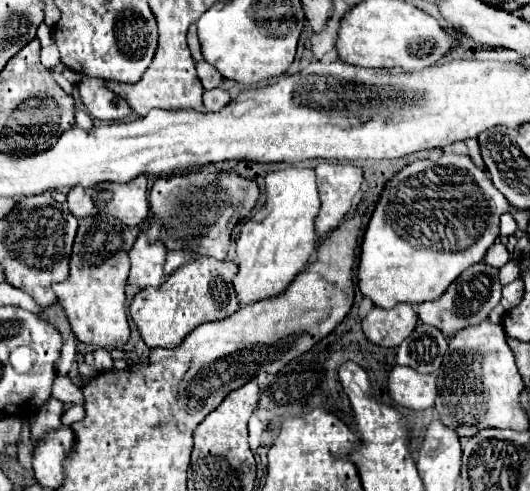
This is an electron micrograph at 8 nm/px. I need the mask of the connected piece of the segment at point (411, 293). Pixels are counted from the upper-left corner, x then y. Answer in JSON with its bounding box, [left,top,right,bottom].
[357,154,511,308]

